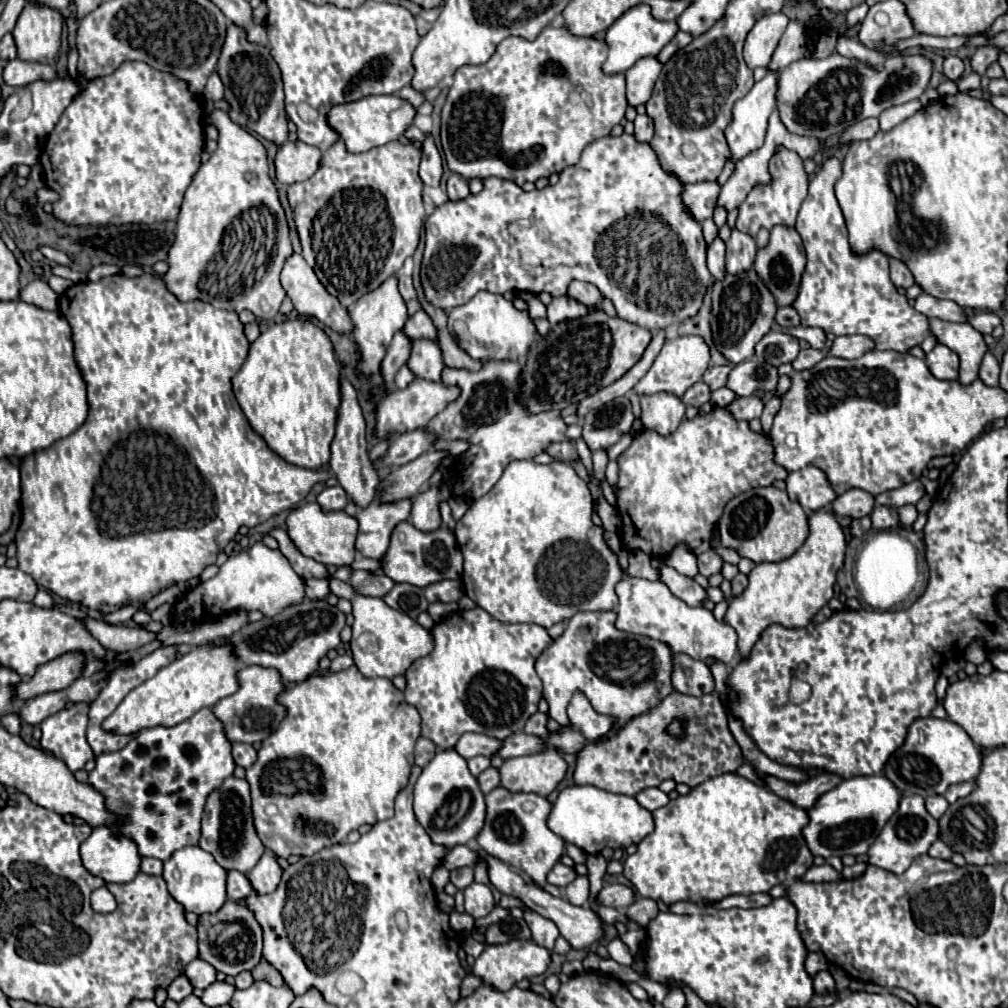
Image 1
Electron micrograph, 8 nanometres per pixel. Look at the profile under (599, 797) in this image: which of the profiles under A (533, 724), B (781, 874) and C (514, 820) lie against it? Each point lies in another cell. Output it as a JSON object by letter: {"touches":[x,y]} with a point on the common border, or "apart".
{"A":"apart","B":{"touches":[651,831]},"C":{"touches":[551,829]}}

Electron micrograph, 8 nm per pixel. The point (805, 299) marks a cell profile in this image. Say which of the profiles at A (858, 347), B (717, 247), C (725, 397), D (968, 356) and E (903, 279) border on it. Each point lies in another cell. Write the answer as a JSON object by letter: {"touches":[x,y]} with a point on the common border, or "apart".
{"A":{"touches":[860,334]},"B":"apart","C":"apart","D":{"touches":[928,326]},"E":{"touches":[891,279]}}

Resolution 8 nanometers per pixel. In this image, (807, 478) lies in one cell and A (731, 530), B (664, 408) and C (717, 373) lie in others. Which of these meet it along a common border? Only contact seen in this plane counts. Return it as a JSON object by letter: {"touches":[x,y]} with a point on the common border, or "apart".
{"A":{"touches":[796,501]},"B":"apart","C":"apart"}

